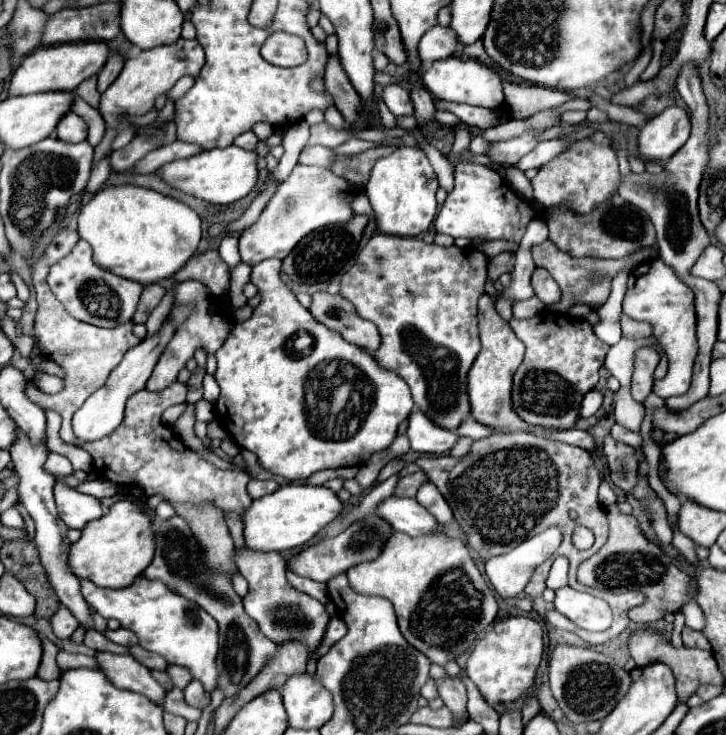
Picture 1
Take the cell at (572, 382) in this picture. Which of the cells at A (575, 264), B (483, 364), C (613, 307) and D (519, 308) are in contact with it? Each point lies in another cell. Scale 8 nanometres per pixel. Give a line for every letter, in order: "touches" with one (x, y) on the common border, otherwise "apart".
A: touches (557, 310)
B: touches (512, 382)
C: touches (600, 338)
D: touches (529, 317)

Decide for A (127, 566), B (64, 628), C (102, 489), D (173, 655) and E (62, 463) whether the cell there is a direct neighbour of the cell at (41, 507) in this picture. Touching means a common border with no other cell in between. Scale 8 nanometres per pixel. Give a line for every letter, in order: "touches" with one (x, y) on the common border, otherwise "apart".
A: touches (69, 567)
B: touches (71, 613)
C: apart
D: touches (83, 596)
E: touches (45, 467)

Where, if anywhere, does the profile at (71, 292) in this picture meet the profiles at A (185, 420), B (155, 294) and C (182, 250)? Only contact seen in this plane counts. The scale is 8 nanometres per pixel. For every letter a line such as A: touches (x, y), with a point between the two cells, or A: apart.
A: apart
B: touches (137, 304)
C: touches (106, 268)

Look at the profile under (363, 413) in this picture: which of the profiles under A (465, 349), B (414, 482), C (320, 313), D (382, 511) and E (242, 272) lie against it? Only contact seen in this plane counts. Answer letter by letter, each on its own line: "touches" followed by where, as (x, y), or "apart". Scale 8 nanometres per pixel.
A: touches (399, 376)
B: apart
C: touches (338, 333)
D: apart
E: touches (250, 274)

